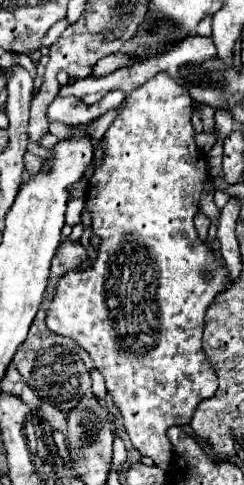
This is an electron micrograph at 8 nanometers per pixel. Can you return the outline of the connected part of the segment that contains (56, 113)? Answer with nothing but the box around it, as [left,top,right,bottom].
[46,93,124,125]

